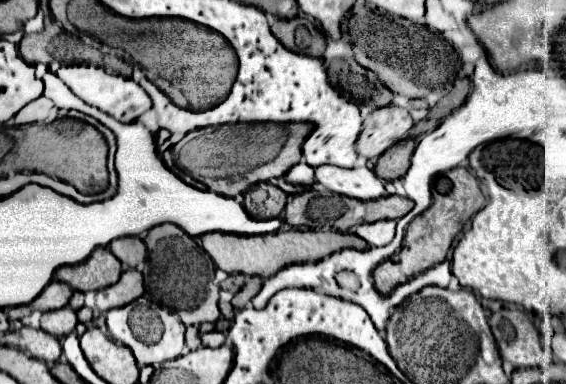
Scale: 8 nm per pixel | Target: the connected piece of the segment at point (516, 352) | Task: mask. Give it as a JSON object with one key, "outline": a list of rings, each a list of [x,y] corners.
{"outline":[[[501,308],[491,314],[489,324],[495,332],[503,360],[511,362],[515,368],[539,366],[543,362],[541,334],[531,326],[525,310]]]}

